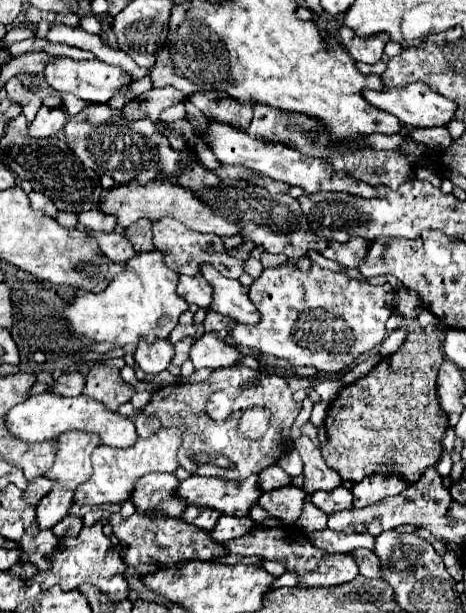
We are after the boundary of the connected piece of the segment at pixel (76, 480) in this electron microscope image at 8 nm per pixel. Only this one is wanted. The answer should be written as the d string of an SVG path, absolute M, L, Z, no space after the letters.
M66 431L56 439L56 451L54 451L54 465L48 471L46 477L50 477L54 481L52 491L40 499L40 503L36 505L36 521L40 529L52 529L70 509L72 505L72 497L74 491L80 483L88 481L92 475L92 451L94 447L100 445L100 439L96 435L90 433L80 433L80 431Z

